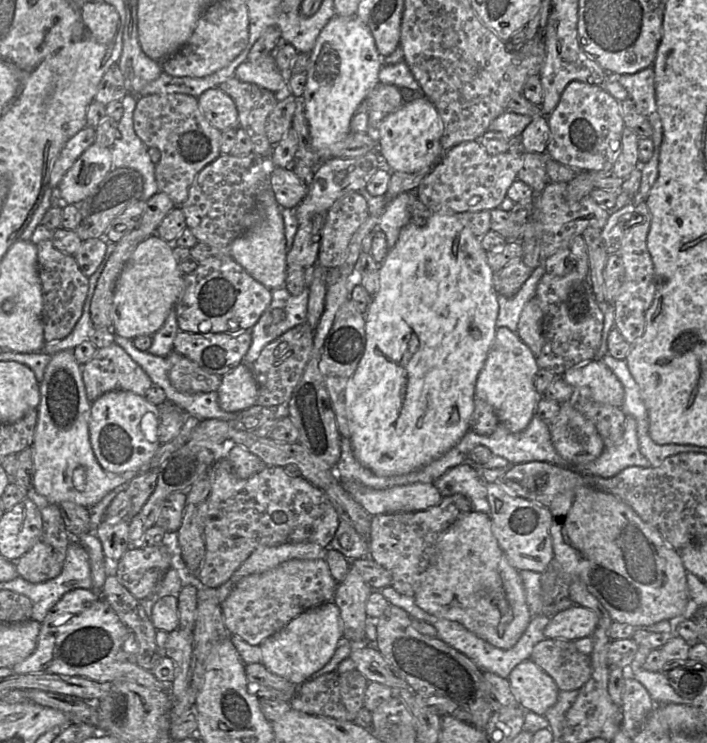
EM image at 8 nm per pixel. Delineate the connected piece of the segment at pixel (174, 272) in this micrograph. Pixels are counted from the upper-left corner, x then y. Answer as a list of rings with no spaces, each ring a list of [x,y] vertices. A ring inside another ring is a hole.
[[[156,234],[148,236],[135,248],[117,279],[111,308],[113,333],[131,340],[142,335],[152,336],[162,327],[172,307],[176,307],[183,291],[184,280],[172,245]]]

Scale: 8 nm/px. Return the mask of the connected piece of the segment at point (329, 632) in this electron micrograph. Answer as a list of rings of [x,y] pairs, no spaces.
[[[334,601],[312,607],[269,636],[260,644],[263,665],[294,685],[300,685],[322,669],[343,638],[340,609]]]

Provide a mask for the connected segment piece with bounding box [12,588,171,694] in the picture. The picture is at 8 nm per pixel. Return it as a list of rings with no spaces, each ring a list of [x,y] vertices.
[[[83,588],[74,589],[65,593],[50,609],[40,624],[35,650],[26,659],[12,667],[14,674],[79,676],[101,683],[126,680],[148,688],[167,691],[170,694],[171,683],[158,680],[150,671],[141,668],[135,662],[135,657],[128,657],[123,652],[122,644],[130,630],[99,593]]]

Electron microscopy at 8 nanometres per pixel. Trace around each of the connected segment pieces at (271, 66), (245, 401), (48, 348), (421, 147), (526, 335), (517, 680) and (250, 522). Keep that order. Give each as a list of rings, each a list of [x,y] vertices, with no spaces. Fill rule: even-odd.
[[[271,55],[262,56],[255,61],[245,60],[234,72],[237,79],[256,84],[273,93],[287,83],[287,75],[278,69]]]
[[[239,364],[224,374],[217,395],[219,406],[226,412],[239,413],[257,404],[258,387],[251,365]]]
[[[107,242],[106,253],[102,259],[102,262],[98,266],[97,270],[88,278],[89,289],[83,306],[83,312],[72,332],[66,338],[60,341],[45,343],[40,352],[52,356],[60,351],[73,350],[76,346],[85,340],[88,340],[93,327],[90,316],[90,304],[92,296],[94,294],[96,283],[104,270],[108,259],[110,258],[110,254],[115,249],[115,244],[116,243],[113,242]]]
[[[425,96],[417,97],[403,103],[396,111],[388,114],[379,124],[373,134],[376,141],[376,151],[384,167],[390,172],[416,173],[431,170],[438,162],[441,153],[440,139],[442,127],[436,107]]]
[[[536,297],[529,300],[524,306],[517,331],[520,339],[538,357],[545,343],[543,335],[543,312]]]
[[[531,659],[518,664],[508,677],[519,705],[525,711],[545,715],[558,699],[555,681]]]
[[[226,458],[209,468],[211,492],[204,517],[205,556],[197,579],[200,585],[218,588],[260,546],[315,542],[328,547],[340,518],[328,496],[302,476],[293,477],[283,467],[266,467],[248,478],[238,477]]]

